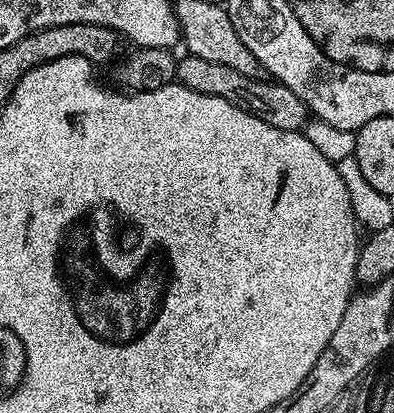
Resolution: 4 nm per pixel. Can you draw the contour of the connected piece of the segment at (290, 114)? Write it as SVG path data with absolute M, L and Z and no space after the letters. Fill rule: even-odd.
M190 55L178 58L175 67L175 81L185 86L189 91L197 91L201 95L213 95L217 99L225 99L269 123L273 127L281 127L281 131L300 132L309 120L309 110L289 87L285 87L280 81L259 77L246 77L233 67L221 67L221 63L209 63L209 59L197 59Z

